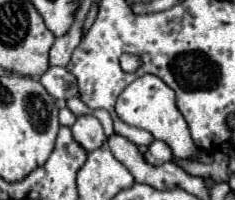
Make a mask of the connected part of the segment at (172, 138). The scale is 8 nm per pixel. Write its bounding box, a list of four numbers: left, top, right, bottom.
[115,74,195,160]

